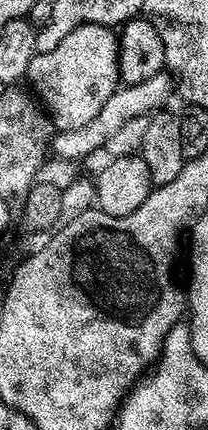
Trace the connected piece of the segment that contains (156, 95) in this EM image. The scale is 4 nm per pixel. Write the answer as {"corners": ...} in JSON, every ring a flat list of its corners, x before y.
{"corners":[[165,71,155,74,153,78,147,79,145,82,118,87,111,95,111,99,107,99,107,103,103,103,103,107,99,110,99,115,95,115,95,119,91,119,91,123,83,123,83,127,60,130,52,138,52,152,58,158,73,161,78,159,77,157,85,157,88,153,95,152,96,149,97,152,104,150,107,139,111,139,111,135,115,135,115,131,119,131,119,127,123,127,123,123,127,119,149,115,160,110,164,106,161,104,168,99,169,92,172,94,174,89,175,85,170,74]]}

